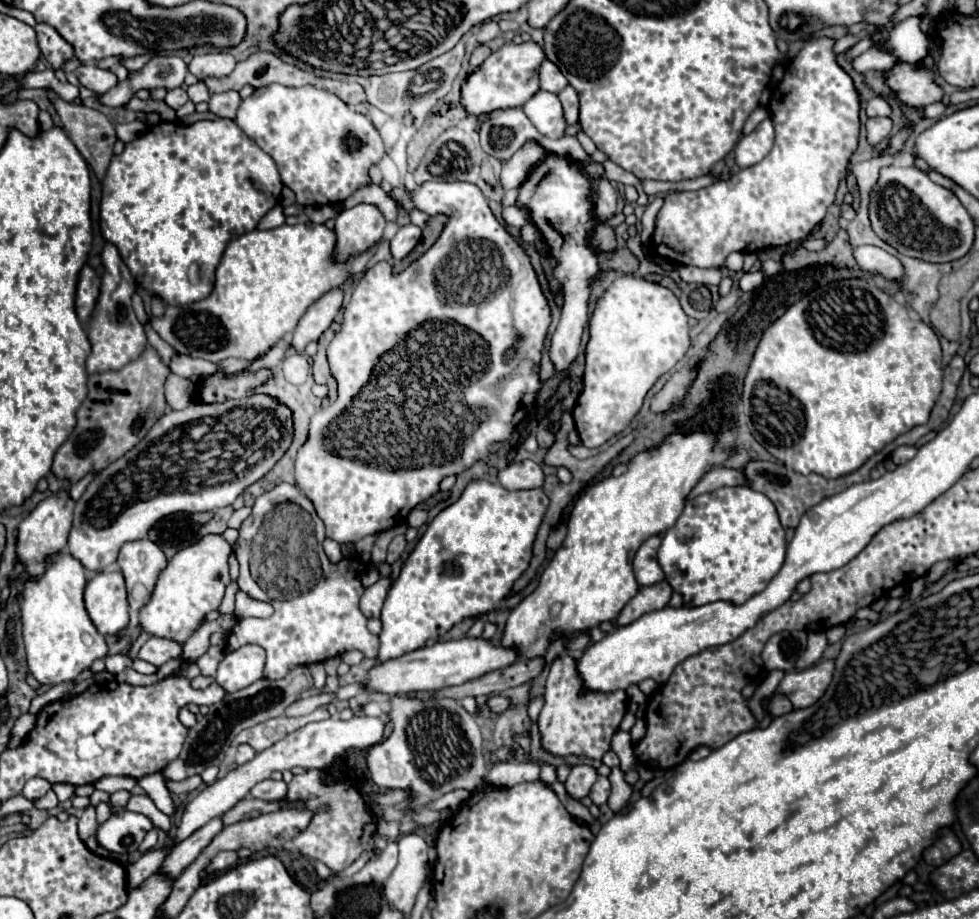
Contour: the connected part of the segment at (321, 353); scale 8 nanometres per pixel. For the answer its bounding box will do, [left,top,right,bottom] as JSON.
[312,330,332,384]

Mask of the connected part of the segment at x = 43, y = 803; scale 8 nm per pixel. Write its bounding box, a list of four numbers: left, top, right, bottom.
[33,790,58,809]

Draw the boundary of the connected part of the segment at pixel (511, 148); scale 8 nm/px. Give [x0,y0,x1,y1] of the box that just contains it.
[480,108,540,162]

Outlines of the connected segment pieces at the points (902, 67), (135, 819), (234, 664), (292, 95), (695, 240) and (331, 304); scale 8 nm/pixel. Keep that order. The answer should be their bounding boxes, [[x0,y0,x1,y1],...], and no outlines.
[[882,54,944,108],[96,810,152,854],[216,644,264,692],[234,84,386,206],[652,38,860,268],[292,288,344,350]]

